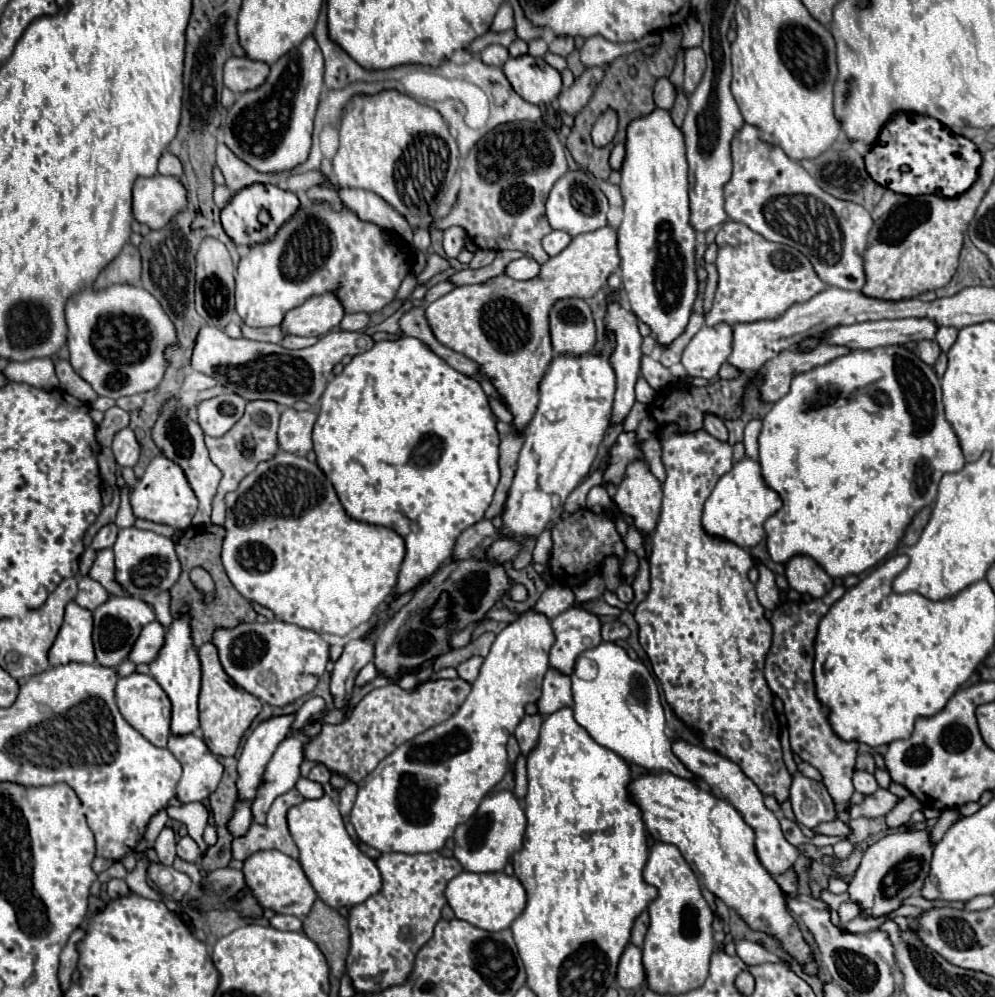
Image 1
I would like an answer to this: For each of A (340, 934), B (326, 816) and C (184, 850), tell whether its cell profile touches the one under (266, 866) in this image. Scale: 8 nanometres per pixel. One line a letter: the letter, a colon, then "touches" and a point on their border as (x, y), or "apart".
A: touches (310, 908)
B: touches (307, 877)
C: apart

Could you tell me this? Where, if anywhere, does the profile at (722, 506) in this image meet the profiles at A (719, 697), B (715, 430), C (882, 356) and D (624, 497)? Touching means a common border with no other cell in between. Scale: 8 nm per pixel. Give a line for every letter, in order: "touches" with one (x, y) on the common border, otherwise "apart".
A: touches (703, 509)
B: apart
C: touches (774, 491)
D: apart

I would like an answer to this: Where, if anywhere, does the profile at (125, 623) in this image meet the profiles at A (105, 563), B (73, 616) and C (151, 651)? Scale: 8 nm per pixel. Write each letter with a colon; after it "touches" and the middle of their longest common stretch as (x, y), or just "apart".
A: touches (117, 594)
B: touches (91, 636)
C: touches (137, 637)

